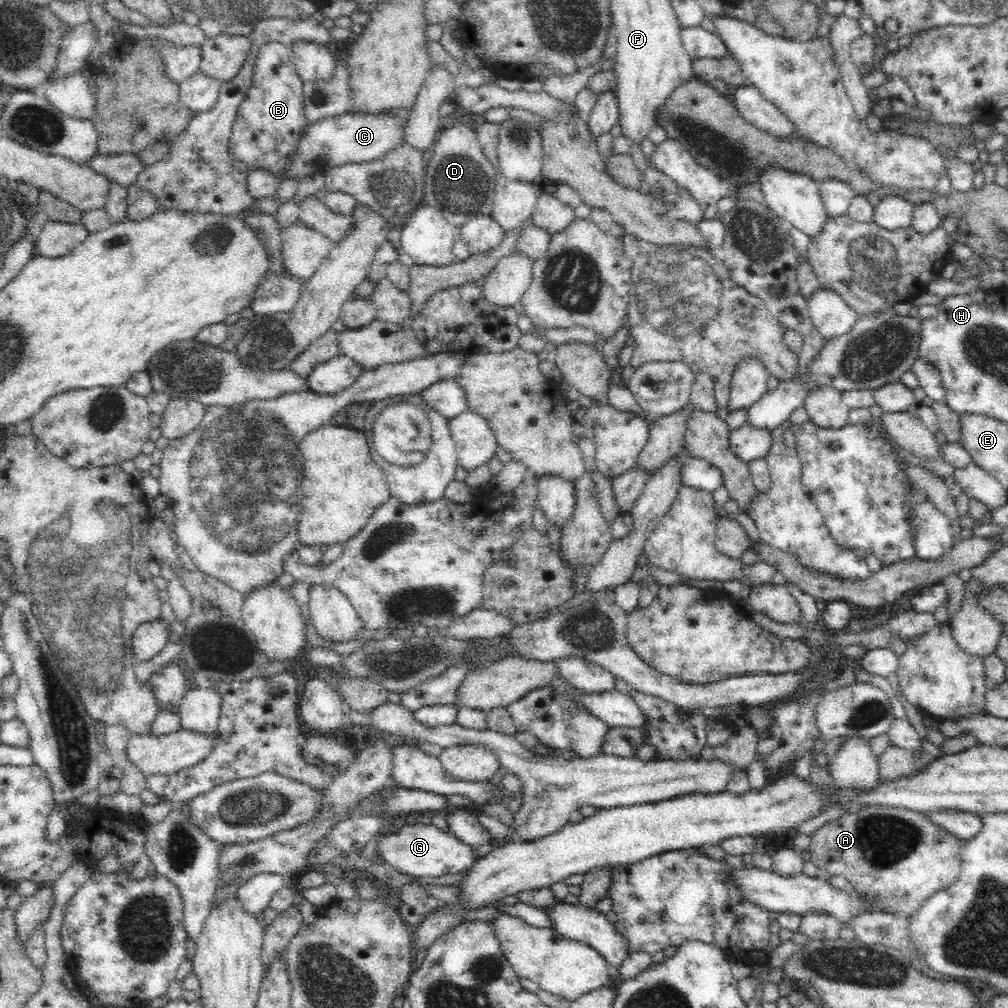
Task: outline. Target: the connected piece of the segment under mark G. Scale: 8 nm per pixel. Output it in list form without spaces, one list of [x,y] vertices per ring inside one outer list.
[[[432,824],[404,825],[397,832],[386,834],[376,844],[377,856],[382,862],[388,862],[398,872],[410,877],[422,878],[460,874],[470,869],[475,860],[475,851],[464,844],[454,833],[441,831]]]

